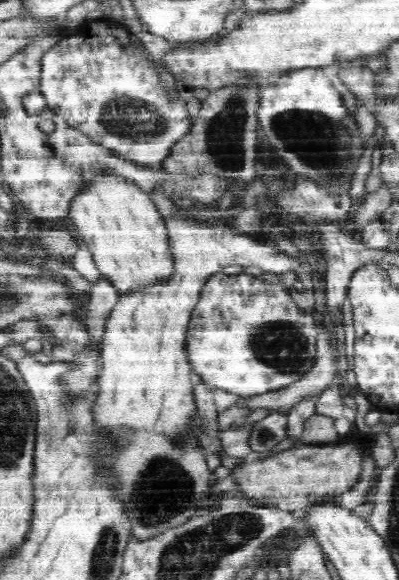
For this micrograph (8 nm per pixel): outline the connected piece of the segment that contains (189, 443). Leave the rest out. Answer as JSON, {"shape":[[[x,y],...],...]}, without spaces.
{"shape":[[[169,216],[167,218],[167,231],[170,239],[170,246],[173,257],[175,258],[175,265],[177,275],[173,276],[166,284],[161,282],[160,284],[154,285],[153,287],[144,290],[135,290],[134,292],[128,293],[126,296],[121,296],[119,301],[115,304],[111,315],[106,323],[106,330],[102,341],[102,358],[103,358],[103,369],[98,375],[97,388],[95,393],[95,399],[93,399],[93,405],[91,405],[92,415],[92,427],[94,428],[94,437],[96,441],[92,444],[94,449],[90,452],[90,459],[92,459],[93,473],[91,473],[92,481],[100,483],[102,487],[106,487],[112,492],[115,500],[119,500],[119,504],[123,507],[123,515],[129,519],[129,534],[131,538],[136,540],[148,540],[152,537],[161,535],[167,530],[179,527],[184,523],[187,523],[191,517],[201,514],[201,499],[204,494],[210,489],[209,477],[211,472],[207,464],[207,451],[203,449],[197,439],[196,433],[196,419],[197,419],[197,405],[195,404],[195,397],[193,396],[193,385],[196,381],[191,381],[191,377],[194,377],[191,373],[192,366],[190,361],[183,354],[183,345],[186,345],[186,339],[188,334],[188,323],[191,317],[191,311],[195,305],[197,305],[197,299],[199,299],[199,291],[203,287],[203,281],[211,275],[211,273],[217,273],[222,271],[226,266],[255,266],[260,269],[264,269],[267,272],[281,274],[287,273],[287,271],[297,271],[303,267],[301,259],[299,257],[293,257],[293,255],[287,255],[287,253],[278,250],[277,246],[273,243],[269,245],[257,242],[249,238],[246,233],[240,234],[239,232],[233,231],[230,228],[222,228],[223,222],[216,224],[200,224],[195,220],[185,220],[183,217]]]}

